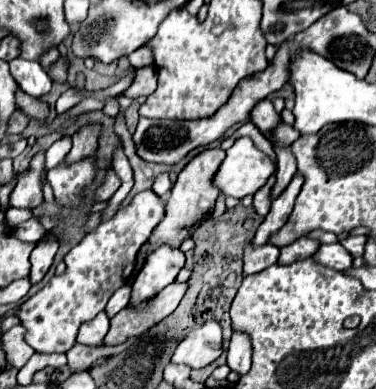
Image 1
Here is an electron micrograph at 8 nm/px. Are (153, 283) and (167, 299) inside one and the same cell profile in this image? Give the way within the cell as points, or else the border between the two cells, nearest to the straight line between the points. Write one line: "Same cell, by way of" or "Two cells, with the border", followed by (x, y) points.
Two cells, with the border (129, 304), (140, 305), (140, 302), (155, 297), (166, 286), (176, 281)

